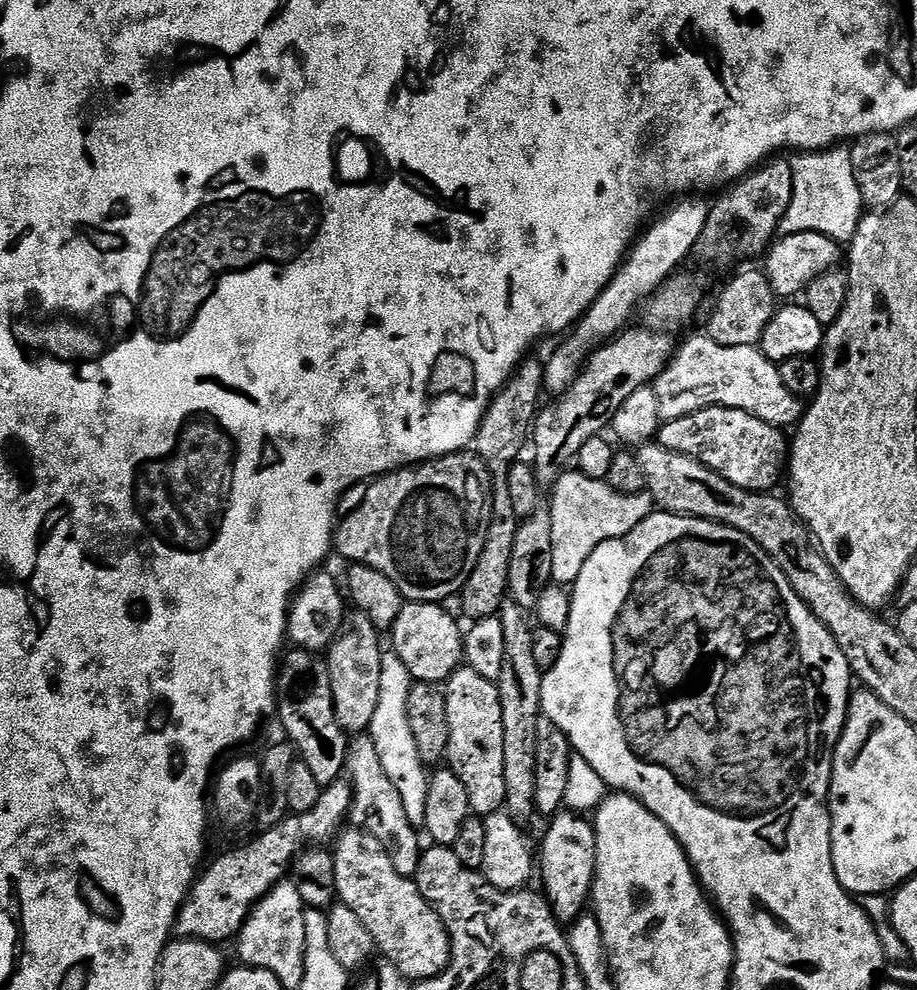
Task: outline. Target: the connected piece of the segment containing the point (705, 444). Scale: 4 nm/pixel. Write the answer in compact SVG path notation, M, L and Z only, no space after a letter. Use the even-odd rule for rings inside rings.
M703 408L701 412L695 412L689 416L683 416L677 420L669 420L661 423L658 433L658 443L671 452L680 452L683 456L693 456L699 464L704 464L710 470L714 470L726 482L738 486L742 490L751 492L771 493L772 488L780 480L780 475L785 475L786 465L790 460L790 440L783 436L781 429L774 424L762 422L760 418L754 418L752 414L746 414L742 410L733 408Z

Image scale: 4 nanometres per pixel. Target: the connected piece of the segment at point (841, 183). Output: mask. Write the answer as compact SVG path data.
M831 148L823 152L793 153L789 157L792 196L779 222L779 235L820 233L844 244L851 240L864 214L864 205L855 178L855 164L846 155L835 152Z

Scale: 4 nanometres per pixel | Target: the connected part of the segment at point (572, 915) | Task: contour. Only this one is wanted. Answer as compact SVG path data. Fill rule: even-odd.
M564 810L551 817L544 845L538 852L538 876L544 879L543 895L546 897L555 919L572 922L585 910L592 895L592 880L596 877L596 835L591 823L583 815Z

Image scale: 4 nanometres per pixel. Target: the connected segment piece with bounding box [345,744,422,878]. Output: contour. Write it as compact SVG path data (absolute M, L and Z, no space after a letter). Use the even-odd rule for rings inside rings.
M365 744L365 746L353 747L351 745L347 751L345 769L353 785L352 809L349 812L351 823L363 826L384 845L388 857L394 862L394 870L398 870L398 874L409 878L415 877L422 851L421 833L417 825L408 821L408 815L402 806L402 798L396 793L396 787L390 782L373 746Z

